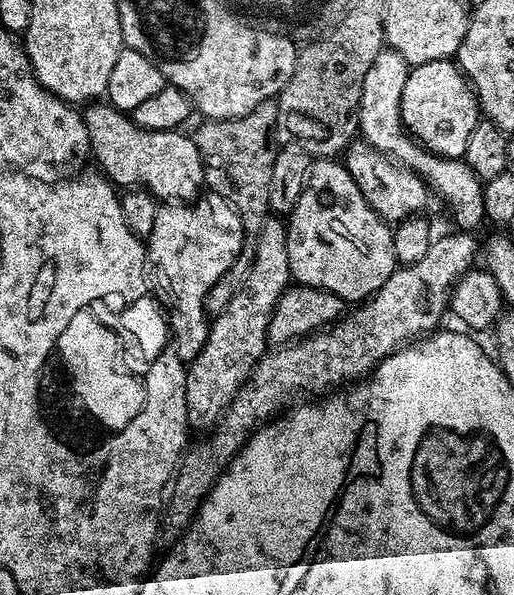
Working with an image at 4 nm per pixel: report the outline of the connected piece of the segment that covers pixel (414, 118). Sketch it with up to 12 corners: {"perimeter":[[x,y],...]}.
{"perimeter":[[451,59],[408,70],[407,135],[462,160],[479,99]]}

